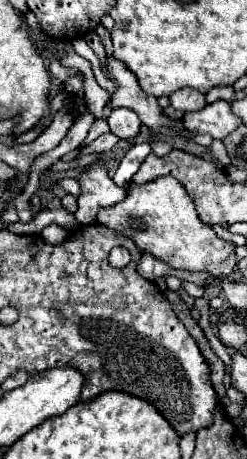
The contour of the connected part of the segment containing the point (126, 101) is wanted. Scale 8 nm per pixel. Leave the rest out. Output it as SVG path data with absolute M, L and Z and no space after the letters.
M106 58L102 62L102 68L106 68L106 78L116 82L116 90L110 100L110 108L120 108L120 106L130 108L140 116L142 124L146 124L152 130L160 130L160 132L168 132L168 124L178 122L178 120L172 120L162 114L156 98L142 92L134 74L120 60Z

